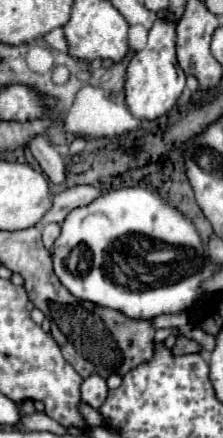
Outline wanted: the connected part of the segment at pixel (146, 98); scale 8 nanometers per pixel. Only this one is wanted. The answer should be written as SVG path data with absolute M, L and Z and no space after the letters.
M156 19L156 23L152 25L150 33L148 33L148 43L142 51L134 53L128 71L126 71L126 103L128 109L134 117L140 119L156 119L164 113L168 113L178 97L182 95L184 87L186 87L186 75L180 71L178 61L176 61L176 31L174 31L174 23L164 23L160 19Z

